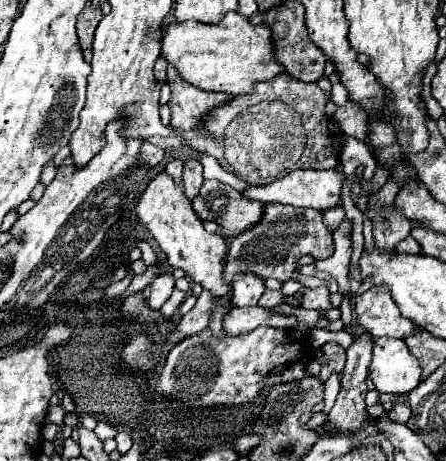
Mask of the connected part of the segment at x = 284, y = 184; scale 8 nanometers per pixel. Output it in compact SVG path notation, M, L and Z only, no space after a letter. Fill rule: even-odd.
M293 170L287 176L267 184L267 186L247 186L241 194L249 200L259 202L279 202L279 204L291 204L297 208L317 208L317 210L329 210L337 204L341 204L341 184L343 174L337 174L335 170Z

